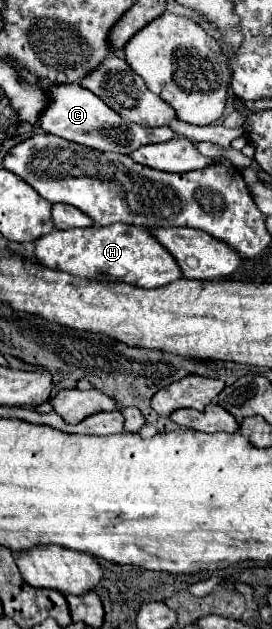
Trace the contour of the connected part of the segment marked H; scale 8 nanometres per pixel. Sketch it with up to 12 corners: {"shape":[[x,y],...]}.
{"shape":[[128,223],[36,241],[50,269],[138,287],[182,277],[150,229]]}

